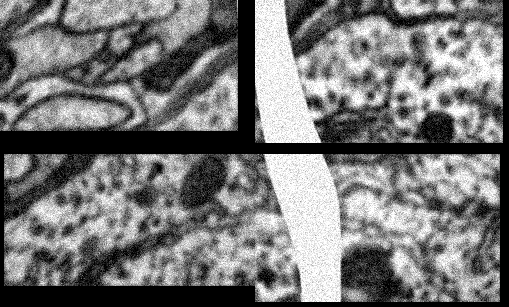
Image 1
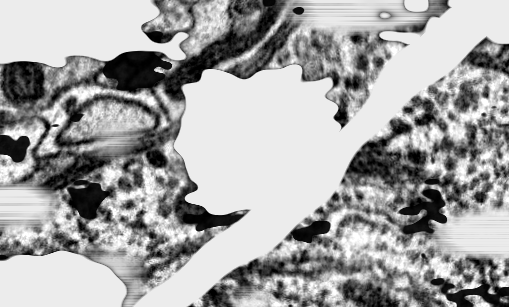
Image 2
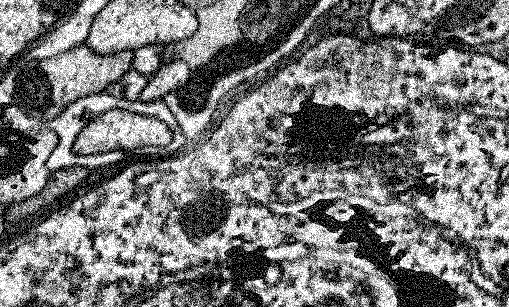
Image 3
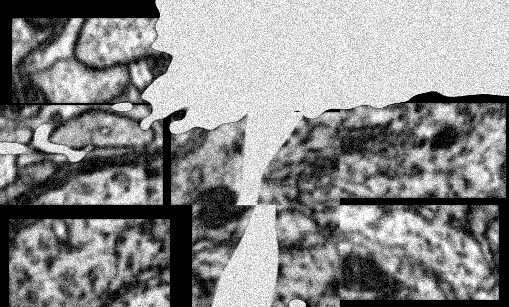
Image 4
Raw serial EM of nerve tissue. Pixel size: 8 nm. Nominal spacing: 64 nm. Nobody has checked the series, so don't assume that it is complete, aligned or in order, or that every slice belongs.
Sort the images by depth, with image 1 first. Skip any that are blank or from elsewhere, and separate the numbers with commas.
1, 4, 2, 3

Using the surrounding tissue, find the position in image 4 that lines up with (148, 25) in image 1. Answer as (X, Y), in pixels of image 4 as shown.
(163, 59)

